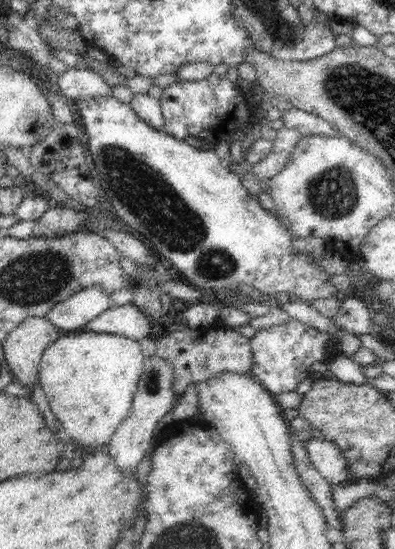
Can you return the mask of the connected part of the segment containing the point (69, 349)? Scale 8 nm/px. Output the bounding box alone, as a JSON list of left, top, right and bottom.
[38,329,145,454]

